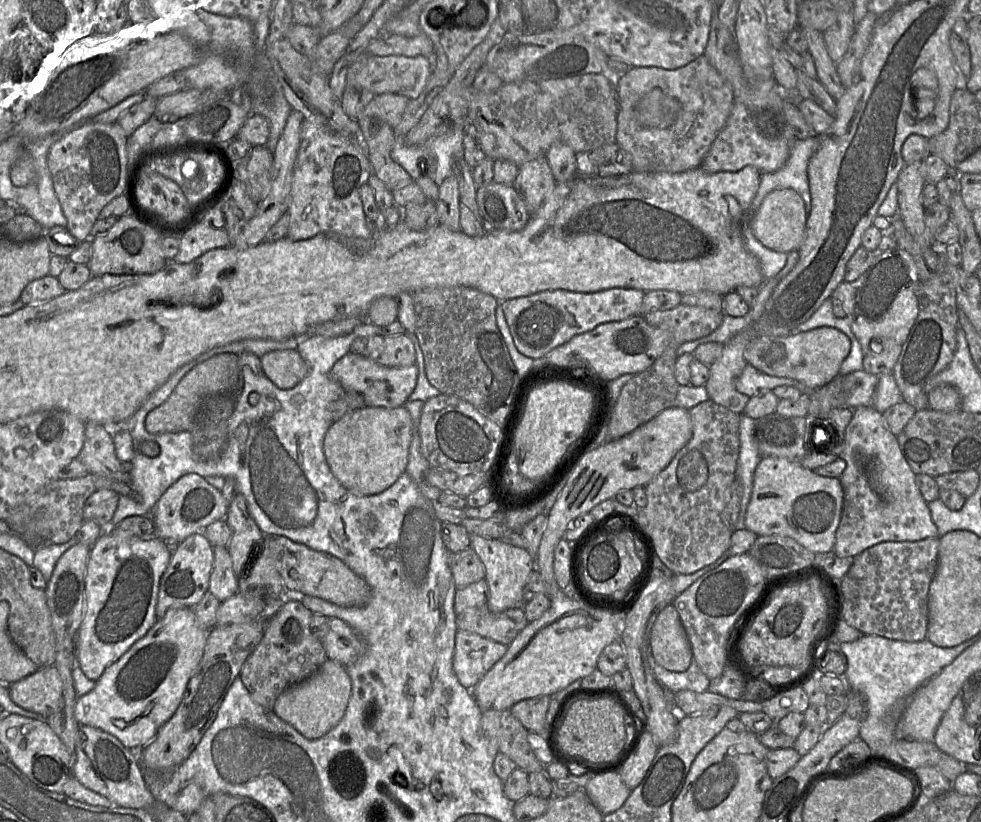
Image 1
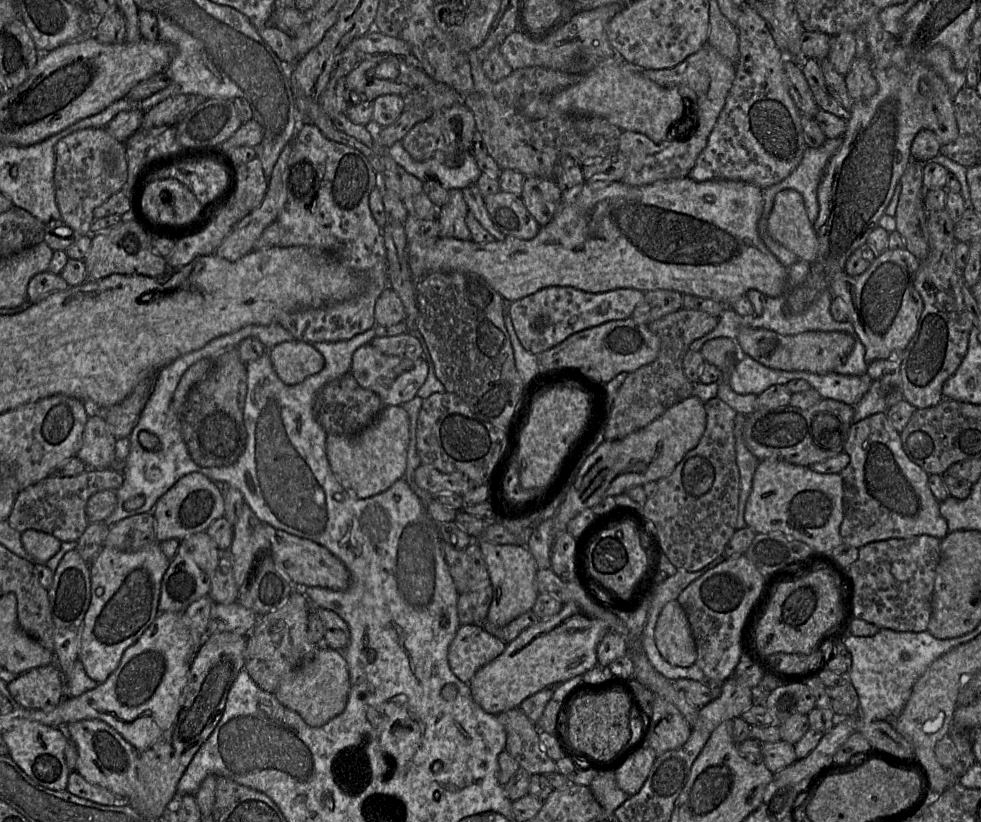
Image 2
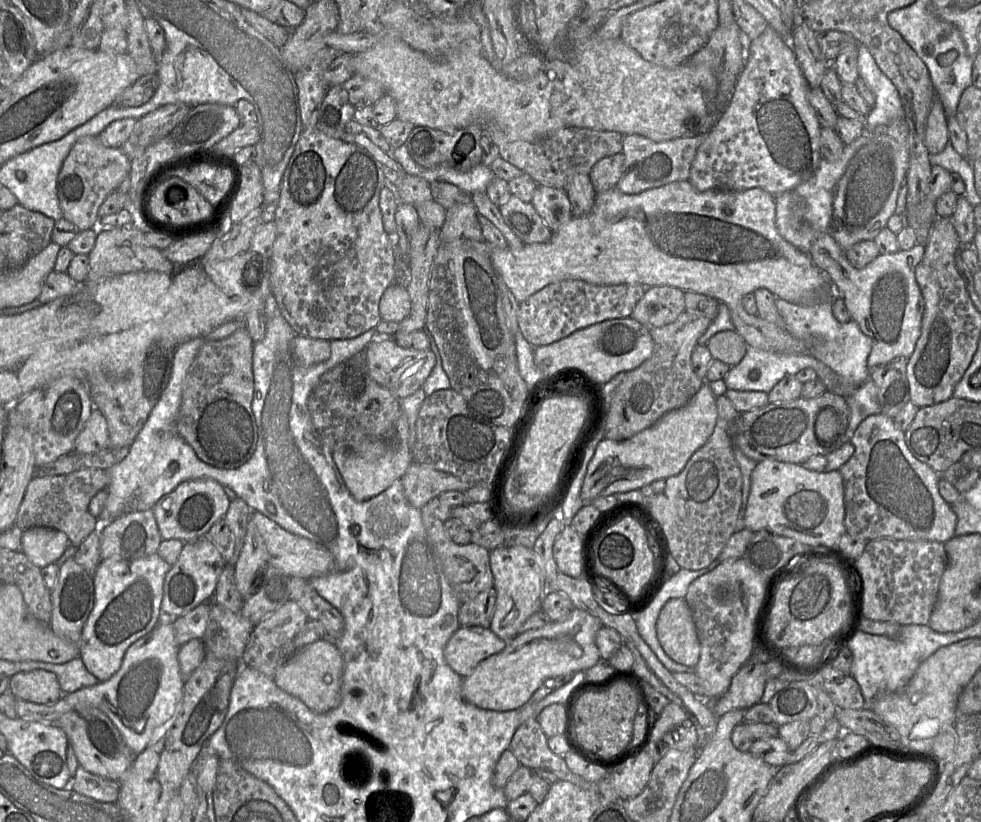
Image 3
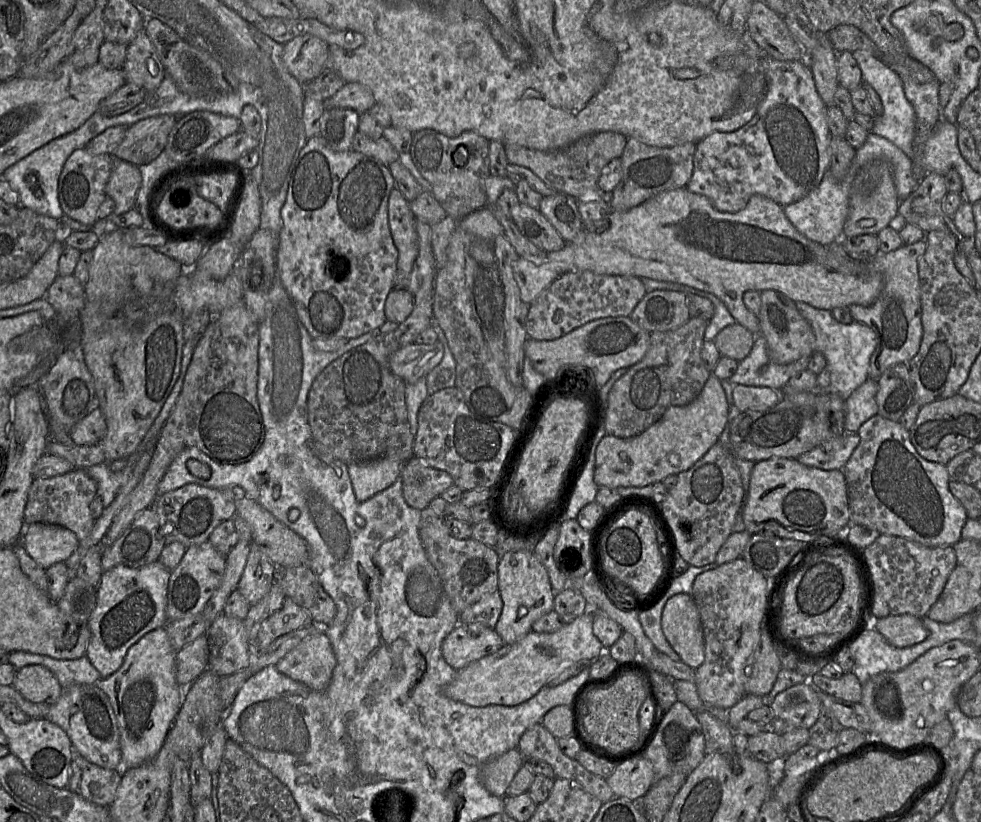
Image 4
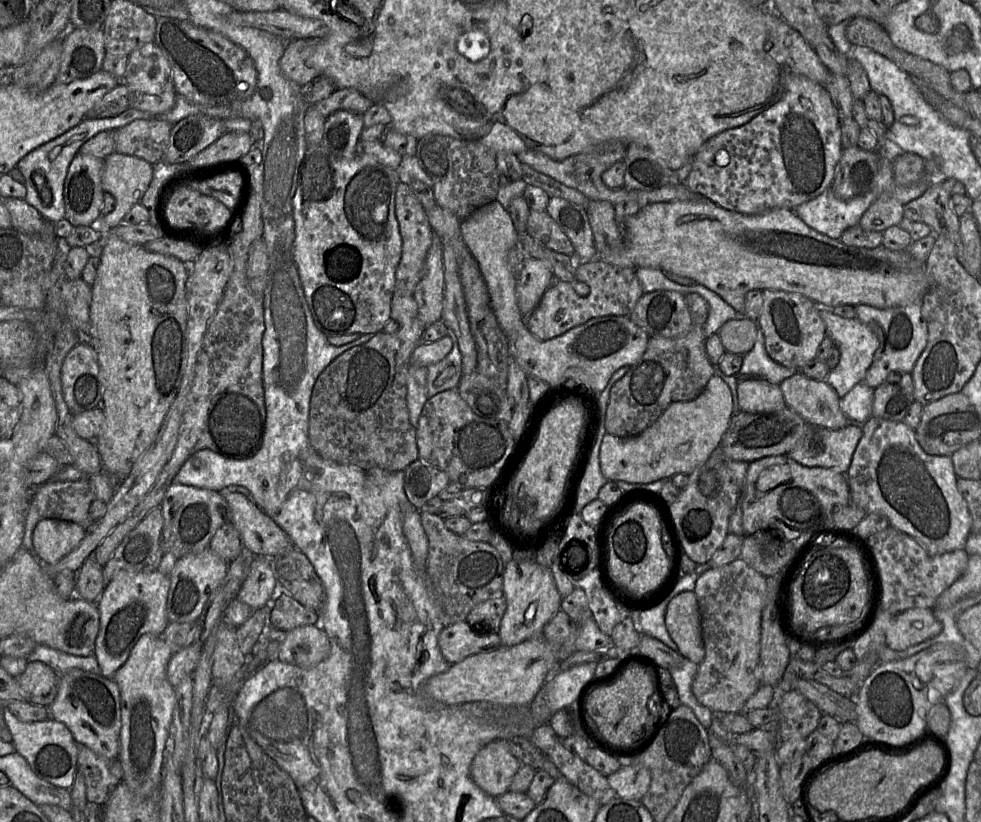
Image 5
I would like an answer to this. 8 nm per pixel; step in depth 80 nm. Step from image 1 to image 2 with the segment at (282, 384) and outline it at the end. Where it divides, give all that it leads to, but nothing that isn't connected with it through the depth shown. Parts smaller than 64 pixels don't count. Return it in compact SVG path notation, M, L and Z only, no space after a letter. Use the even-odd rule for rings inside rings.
M292 340L269 350L273 368L287 385L295 385L324 367L323 355L310 343Z

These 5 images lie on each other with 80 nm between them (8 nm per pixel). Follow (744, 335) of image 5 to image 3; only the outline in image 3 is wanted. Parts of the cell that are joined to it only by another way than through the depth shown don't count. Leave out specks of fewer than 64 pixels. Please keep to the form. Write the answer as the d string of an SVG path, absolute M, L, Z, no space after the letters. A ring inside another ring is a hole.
M735 330L718 332L706 343L713 359L720 360L729 366L739 363L747 351L747 344Z

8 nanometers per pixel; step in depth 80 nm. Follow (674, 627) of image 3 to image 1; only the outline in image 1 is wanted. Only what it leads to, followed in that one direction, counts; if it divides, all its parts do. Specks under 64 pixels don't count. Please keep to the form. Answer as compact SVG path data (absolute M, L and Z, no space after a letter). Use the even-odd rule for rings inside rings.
M673 604L658 614L649 636L651 653L661 667L671 672L685 672L693 658L692 649Z

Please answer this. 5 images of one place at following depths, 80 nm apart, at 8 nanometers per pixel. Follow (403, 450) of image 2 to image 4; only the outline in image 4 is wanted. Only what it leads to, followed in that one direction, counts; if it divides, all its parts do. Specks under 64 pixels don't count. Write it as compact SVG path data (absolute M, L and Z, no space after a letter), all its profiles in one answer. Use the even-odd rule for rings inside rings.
M379 458L364 463L349 463L348 473L358 502L364 502L390 487L401 475L403 463Z

